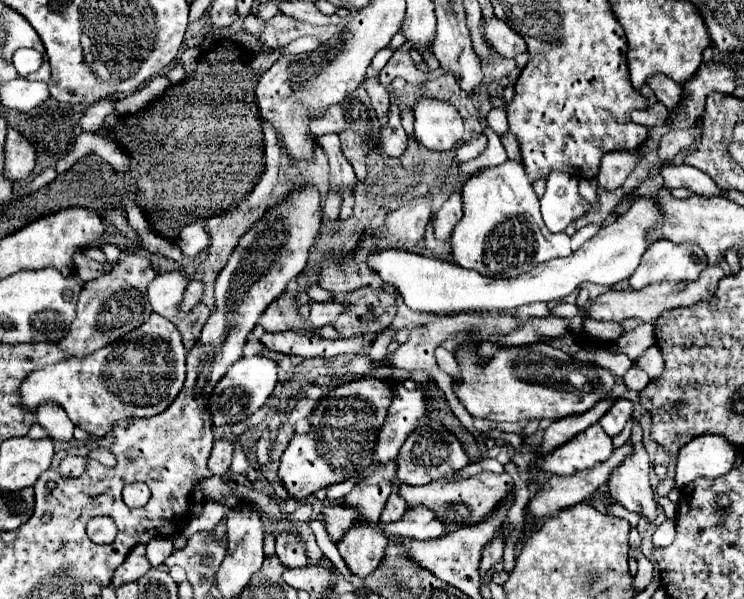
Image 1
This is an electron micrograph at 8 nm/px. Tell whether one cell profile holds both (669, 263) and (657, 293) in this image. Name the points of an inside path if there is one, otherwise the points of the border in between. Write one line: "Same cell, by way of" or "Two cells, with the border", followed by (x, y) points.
Two cells, with the border (631, 289), (642, 290), (642, 288), (655, 283), (695, 282), (704, 271), (704, 268), (709, 265)

